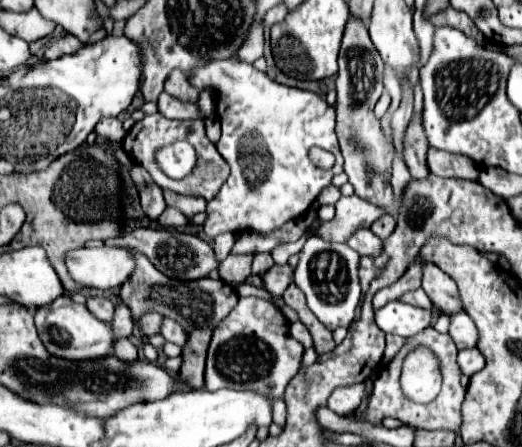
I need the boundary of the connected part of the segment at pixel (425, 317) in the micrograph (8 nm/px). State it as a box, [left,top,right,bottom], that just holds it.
[375,302,433,338]

